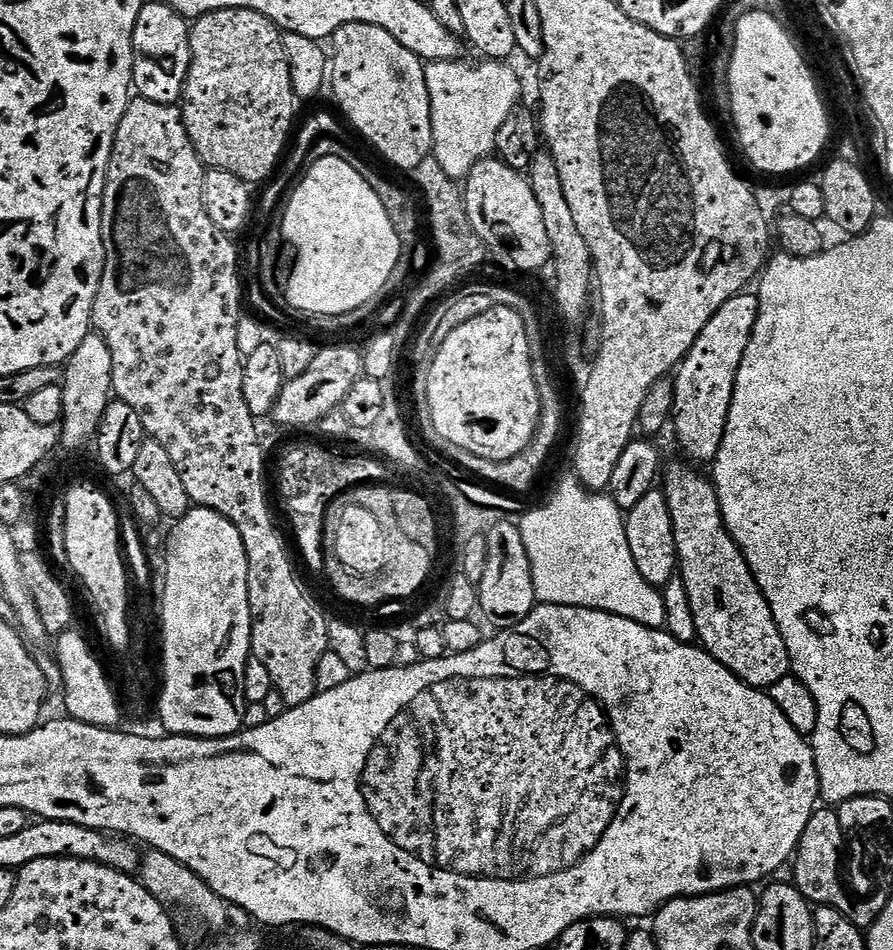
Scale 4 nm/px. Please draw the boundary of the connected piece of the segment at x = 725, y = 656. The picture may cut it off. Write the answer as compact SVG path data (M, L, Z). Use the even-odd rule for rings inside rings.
M672 464L669 468L667 465L666 495L674 522L678 579L686 586L686 594L690 594L696 639L705 652L718 658L742 682L767 690L778 678L789 675L786 642L746 558L728 532L716 485L705 473L703 476L695 472L700 470L684 464Z

